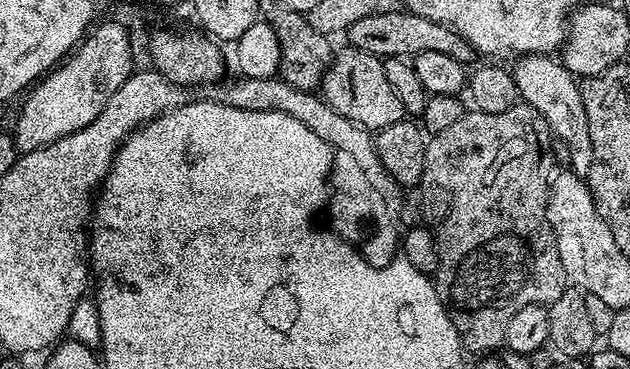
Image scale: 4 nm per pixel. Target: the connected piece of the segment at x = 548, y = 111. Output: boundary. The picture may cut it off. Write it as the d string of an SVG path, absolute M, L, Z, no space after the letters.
M521 55L515 60L516 67L511 68L513 78L516 79L519 98L528 103L542 117L546 117L546 125L550 125L553 136L570 149L570 169L575 175L586 177L590 173L590 165L594 165L594 144L590 141L590 125L586 121L586 105L582 105L582 93L577 76L564 68L563 62L552 55Z

